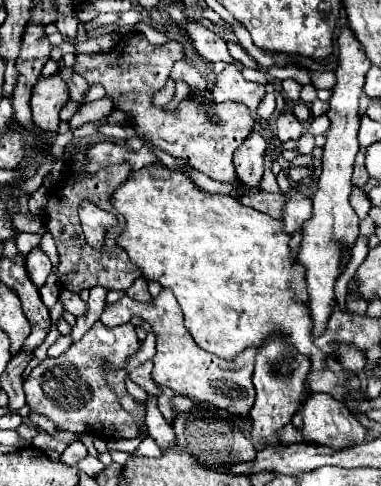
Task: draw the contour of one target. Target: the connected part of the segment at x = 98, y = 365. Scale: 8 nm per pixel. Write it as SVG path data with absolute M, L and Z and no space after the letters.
M100 321L60 357L48 357L32 369L24 381L26 403L32 411L46 415L56 423L60 431L88 433L98 435L100 439L132 439L136 437L136 423L120 407L116 393L108 387L104 379L104 363L110 361L128 361L140 347L136 329L130 323L124 323L116 329L104 327Z

